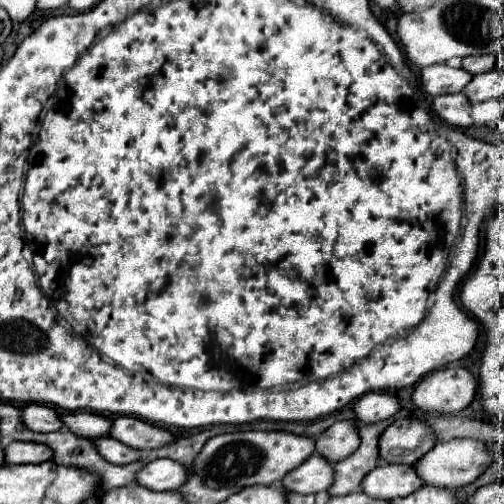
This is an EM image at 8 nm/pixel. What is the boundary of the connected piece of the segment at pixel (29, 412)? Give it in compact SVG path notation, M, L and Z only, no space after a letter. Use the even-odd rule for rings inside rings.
M27 405L23 409L23 423L33 429L33 431L39 431L39 433L49 433L49 431L57 431L57 429L63 429L63 423L61 423L61 417L57 415L57 411L53 407L47 407L47 405Z

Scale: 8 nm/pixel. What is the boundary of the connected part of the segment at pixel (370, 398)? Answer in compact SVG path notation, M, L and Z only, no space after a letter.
M369 393L363 395L355 405L355 413L363 423L375 423L375 421L383 421L393 417L399 411L399 401L395 395L389 393Z

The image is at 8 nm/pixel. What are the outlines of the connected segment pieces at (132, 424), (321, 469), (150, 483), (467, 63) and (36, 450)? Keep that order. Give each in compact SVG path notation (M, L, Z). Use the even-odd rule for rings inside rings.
M117 417L111 427L111 437L135 449L157 449L175 441L175 437L167 429L161 429L137 417Z
M313 453L305 463L287 473L283 479L285 489L301 495L327 491L331 485L333 485L333 463L321 459L321 455L317 453Z
M171 459L151 461L137 473L137 483L153 491L175 491L187 479L187 467L181 467L181 463L173 463Z
M479 55L479 57L465 57L463 59L463 69L469 71L471 75L491 71L493 67L497 67L497 59L493 55Z
M13 441L5 449L5 463L7 465L23 465L23 463L43 463L53 459L53 449L45 447L43 443L23 443Z

